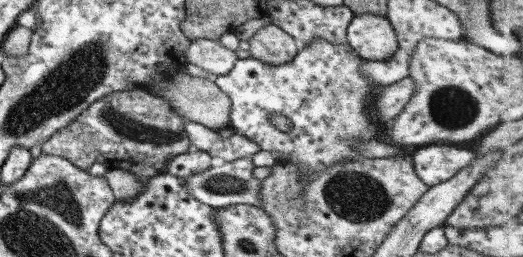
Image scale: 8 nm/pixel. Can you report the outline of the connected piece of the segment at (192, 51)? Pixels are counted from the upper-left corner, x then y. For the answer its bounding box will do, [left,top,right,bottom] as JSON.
[183,38,239,76]

